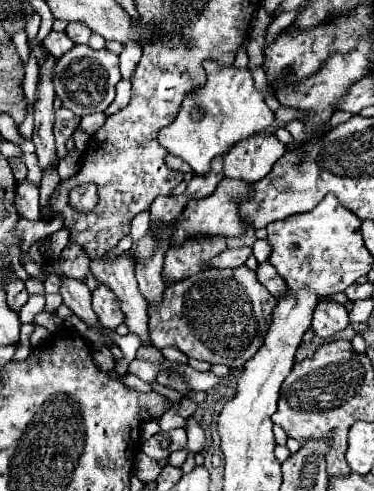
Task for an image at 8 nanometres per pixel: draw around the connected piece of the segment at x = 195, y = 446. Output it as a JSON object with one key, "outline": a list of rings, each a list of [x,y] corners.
{"outline":[[[186,417],[186,433],[188,433],[188,451],[198,453],[204,447],[206,435],[202,425],[194,417]]]}

